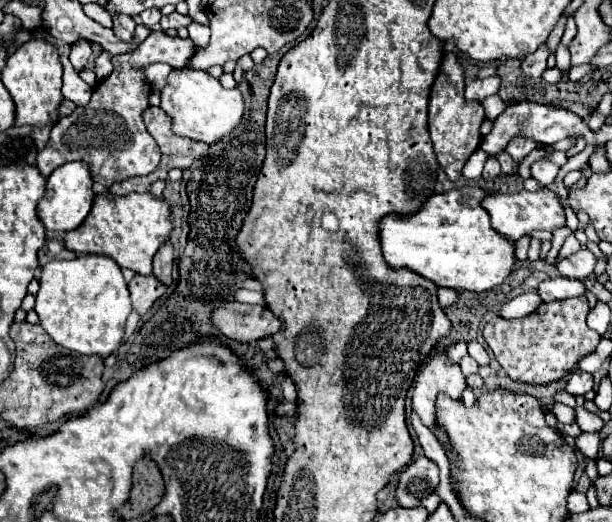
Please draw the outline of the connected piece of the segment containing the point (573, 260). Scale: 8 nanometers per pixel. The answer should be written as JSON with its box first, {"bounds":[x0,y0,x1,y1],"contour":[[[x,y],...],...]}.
{"bounds":[557,249,596,281],"contour":[[[583,249],[583,252],[577,252],[567,257],[567,259],[561,259],[557,263],[557,271],[563,277],[581,279],[583,281],[583,279],[587,279],[594,272],[595,265],[596,258],[594,254],[588,249]]]}

